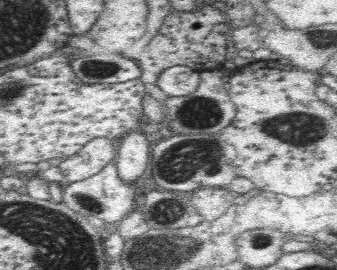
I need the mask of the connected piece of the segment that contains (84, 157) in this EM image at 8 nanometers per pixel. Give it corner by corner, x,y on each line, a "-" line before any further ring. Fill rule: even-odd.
106,137
88,141
75,155
64,158
58,165
61,185
97,175
105,165
116,158
116,150
116,141

